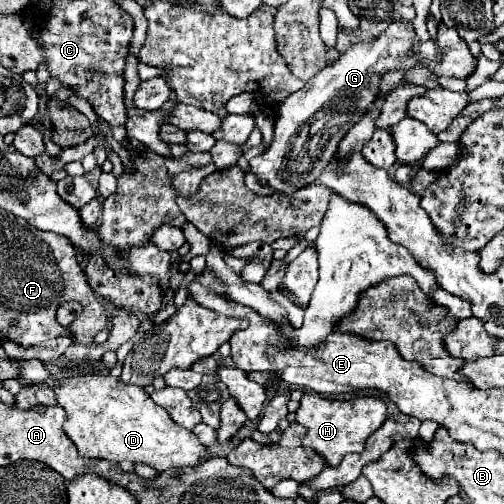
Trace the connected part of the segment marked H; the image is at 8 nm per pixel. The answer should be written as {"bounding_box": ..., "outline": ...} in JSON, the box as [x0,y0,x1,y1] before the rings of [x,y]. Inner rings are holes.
{"bounding_box":[297,392,387,466],"outline":[[[305,392],[301,406],[297,410],[297,424],[305,426],[307,434],[303,438],[305,448],[313,448],[323,456],[327,466],[341,464],[343,456],[349,452],[363,452],[367,438],[385,422],[387,406],[377,398],[353,398],[353,400],[335,400],[321,394]]]}

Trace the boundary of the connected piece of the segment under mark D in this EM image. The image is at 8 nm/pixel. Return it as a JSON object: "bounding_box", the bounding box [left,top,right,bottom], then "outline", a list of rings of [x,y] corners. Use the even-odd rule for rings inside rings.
{"bounding_box":[55,374,207,474],"outline":[[[95,374],[57,380],[55,394],[59,406],[67,412],[65,434],[73,440],[81,456],[103,458],[115,464],[143,464],[155,468],[159,474],[195,468],[205,460],[207,446],[203,446],[191,430],[173,424],[169,414],[153,404],[139,386],[125,384],[109,374]]]}

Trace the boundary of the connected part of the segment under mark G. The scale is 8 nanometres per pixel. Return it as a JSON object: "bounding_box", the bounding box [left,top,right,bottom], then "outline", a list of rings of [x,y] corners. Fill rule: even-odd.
{"bounding_box":[249,24,417,194],"outline":[[[391,24],[377,40],[357,44],[349,52],[343,52],[333,66],[323,68],[301,90],[275,104],[277,114],[273,142],[263,154],[249,160],[251,172],[257,180],[267,182],[269,188],[281,194],[291,194],[315,182],[323,168],[329,166],[345,132],[357,124],[365,114],[365,108],[373,104],[381,72],[389,72],[389,68],[409,68],[409,64],[417,60],[411,52],[413,44],[417,44],[417,36],[411,24]],[[405,52],[409,52],[409,56],[405,56]]]}

